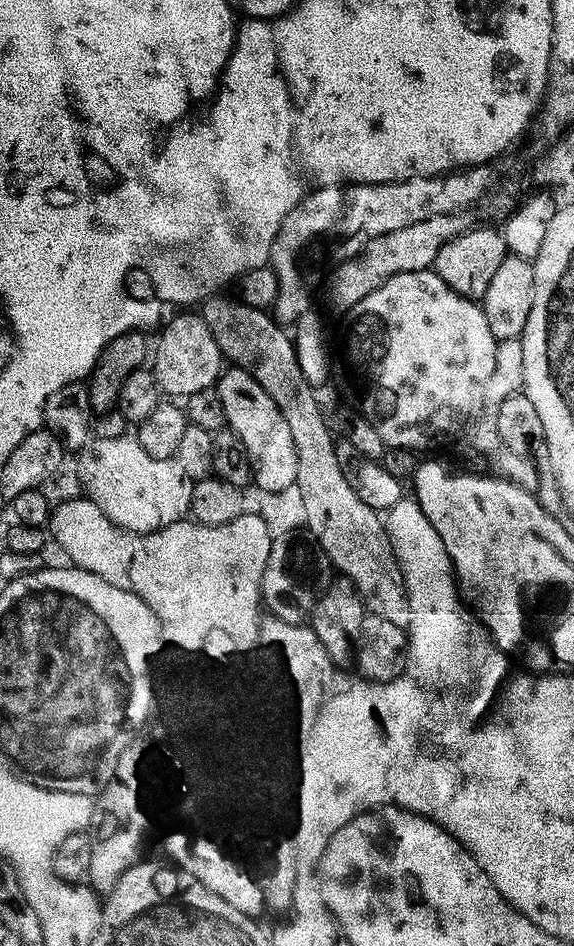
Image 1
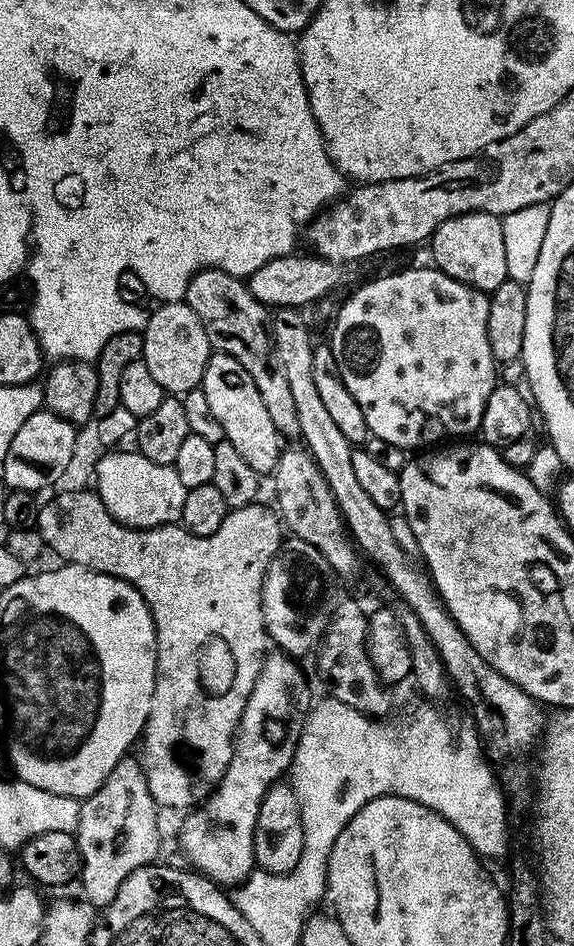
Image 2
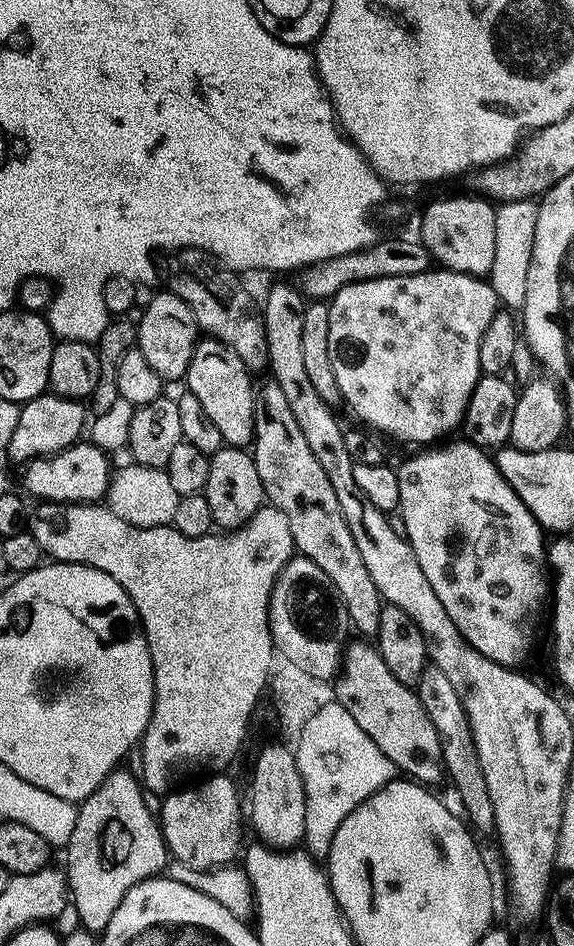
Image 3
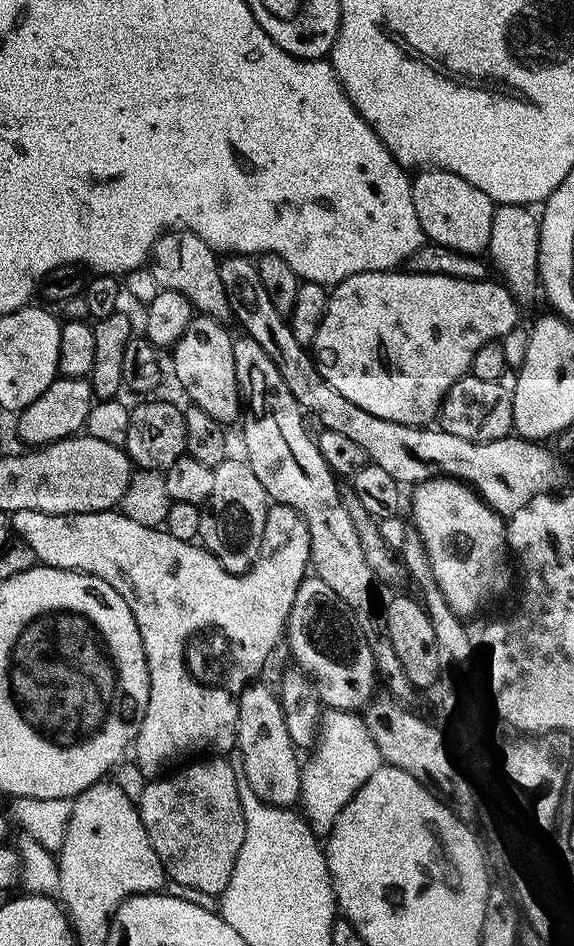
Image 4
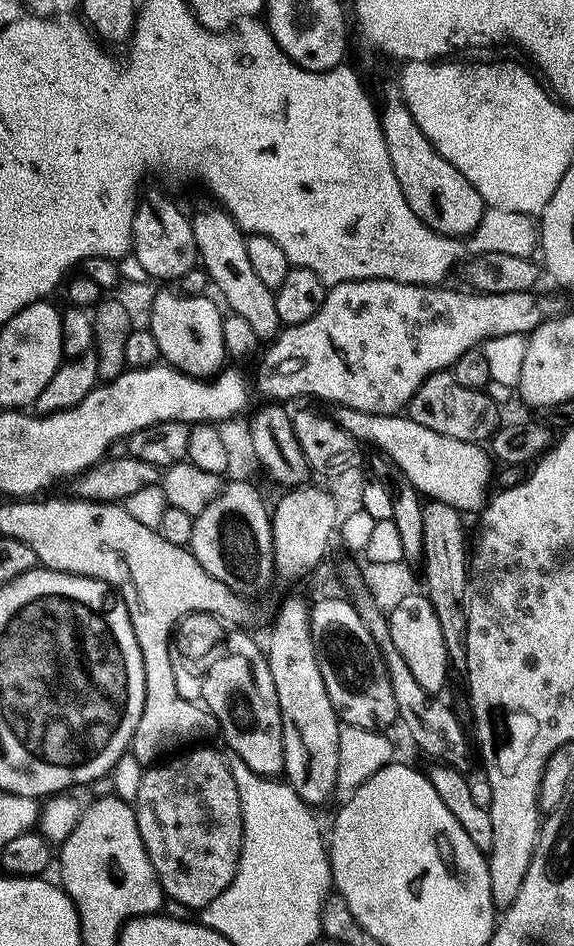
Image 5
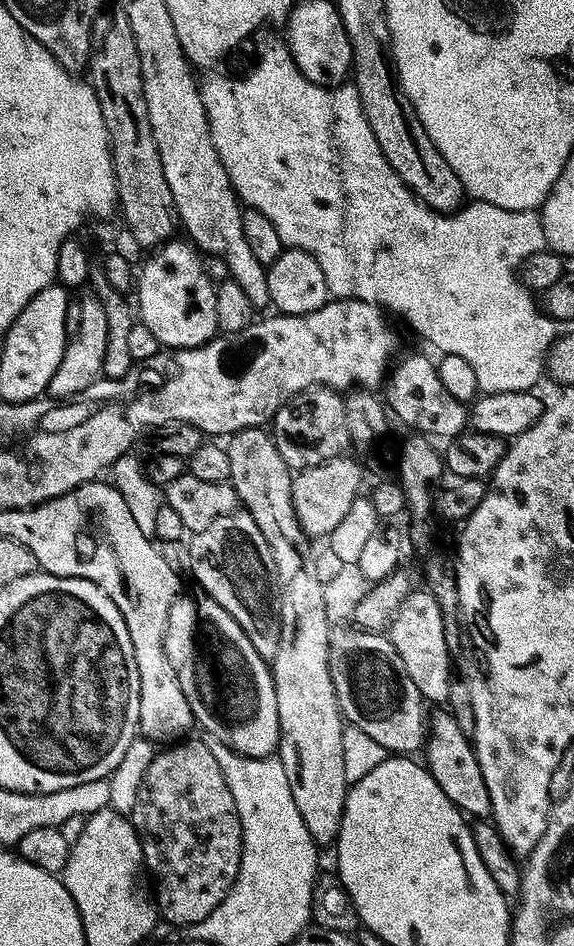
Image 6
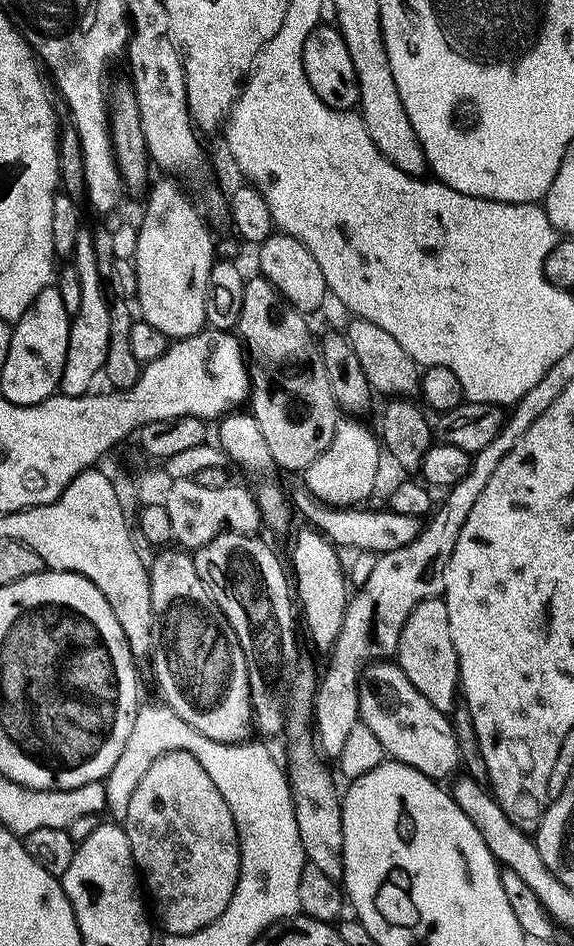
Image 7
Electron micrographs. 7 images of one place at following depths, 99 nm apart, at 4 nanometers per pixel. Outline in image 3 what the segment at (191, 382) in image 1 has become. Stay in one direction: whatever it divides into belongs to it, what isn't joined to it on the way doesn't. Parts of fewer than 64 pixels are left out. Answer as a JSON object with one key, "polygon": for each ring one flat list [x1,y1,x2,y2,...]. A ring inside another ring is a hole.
{"polygon":[[171,292,158,295,148,306,137,327,137,345,150,366,165,382,183,381,189,372,193,352,200,341,200,331,193,311]]}

